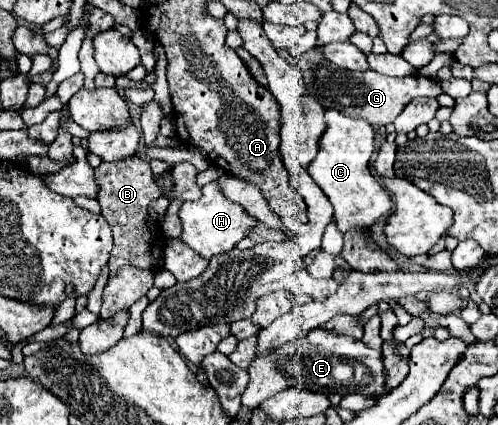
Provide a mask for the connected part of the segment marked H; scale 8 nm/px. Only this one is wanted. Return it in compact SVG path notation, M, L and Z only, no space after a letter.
M215 181L207 183L203 187L203 197L201 199L197 199L197 201L185 201L181 205L179 217L181 217L181 223L183 223L181 239L191 249L195 249L201 257L205 257L205 259L211 259L217 253L231 251L257 225L257 219L251 217L239 203L229 201L221 193L221 189L219 189L219 185Z

